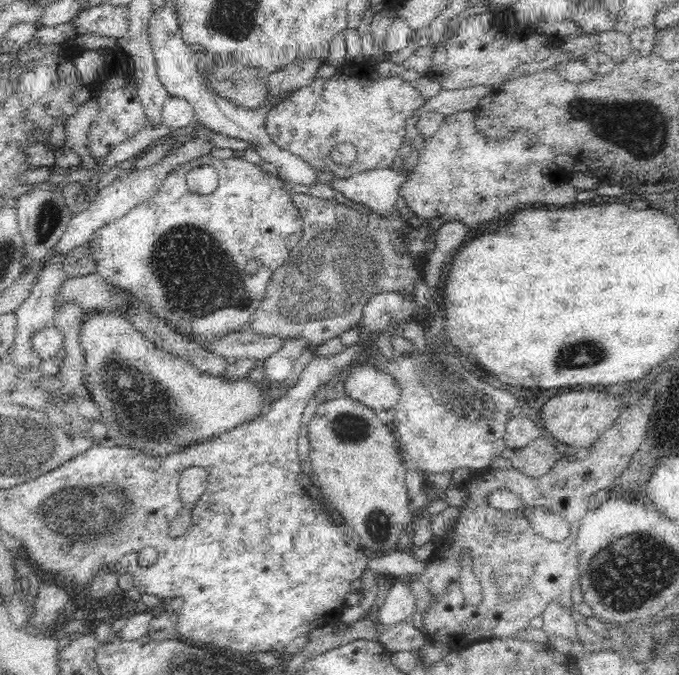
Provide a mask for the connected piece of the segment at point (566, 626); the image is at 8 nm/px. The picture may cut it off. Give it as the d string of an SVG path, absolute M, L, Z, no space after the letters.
M548 604L542 612L542 620L544 624L541 629L552 636L562 636L568 638L572 642L579 640L578 632L576 632L575 620L571 616L570 607L558 604Z

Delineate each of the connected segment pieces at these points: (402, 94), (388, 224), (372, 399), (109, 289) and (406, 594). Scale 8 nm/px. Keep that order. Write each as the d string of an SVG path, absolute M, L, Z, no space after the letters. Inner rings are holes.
M348 66L344 72L334 73L330 78L314 77L310 82L280 100L267 112L265 128L274 144L294 153L316 170L333 172L338 179L350 178L360 172L376 168L391 168L398 156L398 148L405 140L406 118L427 101L412 83L399 76L380 76L376 71L358 71L358 66ZM343 142L354 144L358 156L350 166L338 164L330 158L331 148Z
M294 193L292 194L292 202L298 207L301 217L303 218L303 233L299 243L293 248L290 256L285 260L284 264L272 272L269 284L266 286L266 294L264 298L262 298L259 307L256 309L256 312L254 312L253 318L247 326L247 329L252 333L269 337L281 336L285 339L288 339L289 337L303 338L313 347L322 344L335 336L340 337L340 334L345 330L355 328L356 323L363 315L363 308L366 306L366 303L371 296L380 294L381 292L400 291L404 297L410 297L413 294L414 284L416 284L414 281L419 281L420 278L425 278L423 276L423 272L425 271L423 268L426 261L429 261L427 260L427 256L434 248L435 234L437 233L437 231L430 231L430 222L420 220L419 222L411 222L411 225L408 225L408 223L400 217L398 211L393 208L390 210L390 214L386 215L376 214L373 210L370 210L369 213L364 215L363 213L354 210L354 208L351 207L351 203L344 205L338 203L336 200L322 200L312 196L310 193Z
M370 361L350 366L341 390L350 398L374 409L390 410L401 398L400 385L394 377L376 368Z
M98 273L80 278L67 278L56 296L56 310L62 303L76 303L84 314L90 311L110 311L127 320L127 310L141 306L149 311L148 305L139 302L125 290L120 290L104 281Z
M398 579L390 587L390 592L384 599L384 604L376 612L376 622L379 626L390 626L402 621L411 620L417 606L416 597L404 581Z

